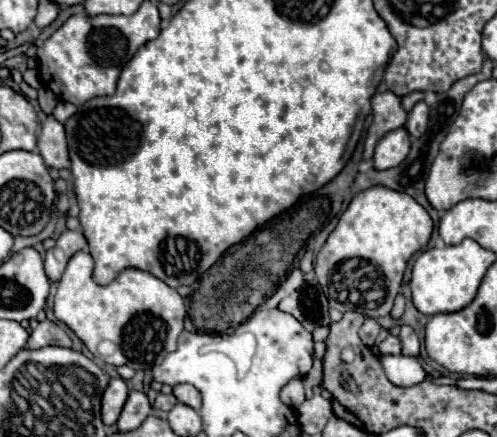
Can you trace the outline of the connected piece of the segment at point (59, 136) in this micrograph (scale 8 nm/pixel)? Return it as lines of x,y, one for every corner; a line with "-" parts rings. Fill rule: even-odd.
48,115
42,123
42,129
38,133
38,153
42,155
48,167
70,167
64,125
54,115

